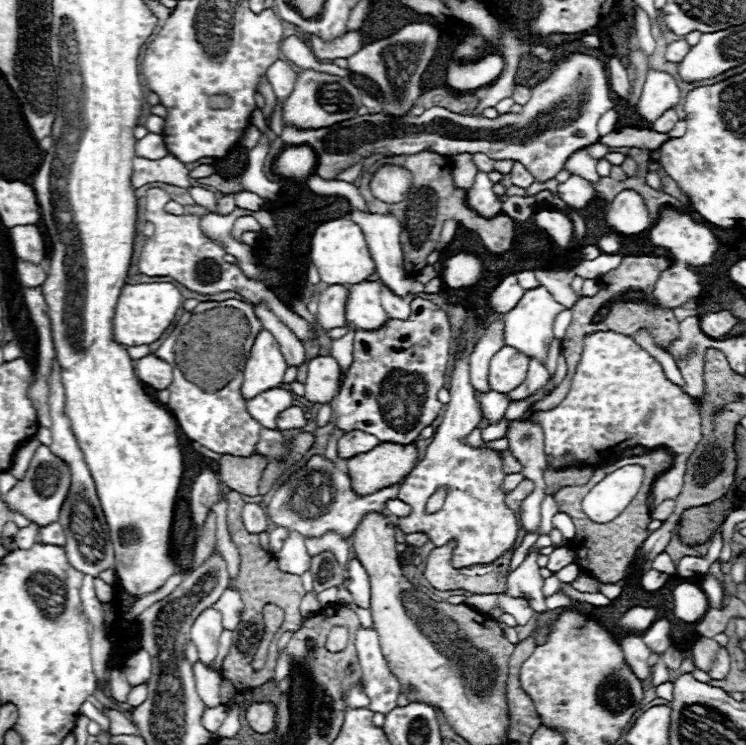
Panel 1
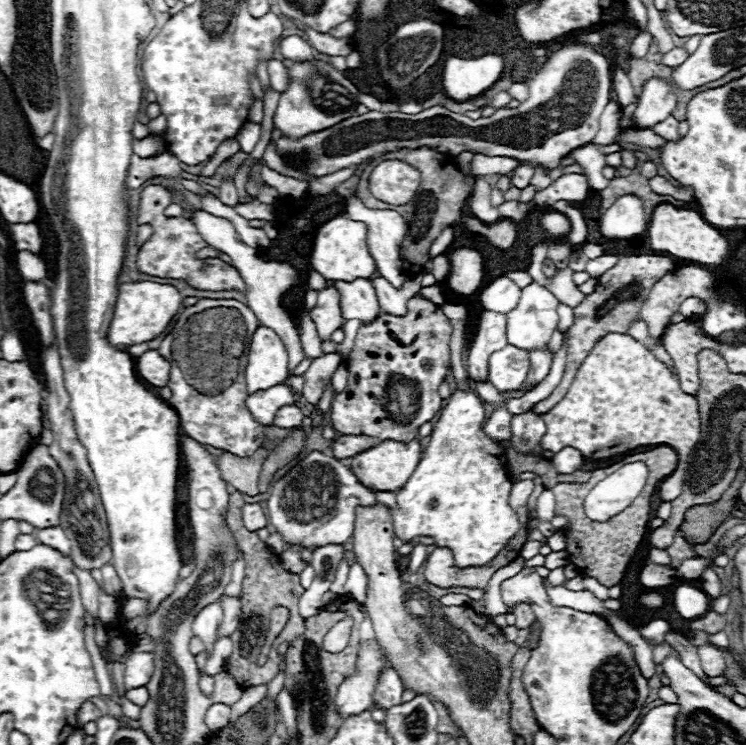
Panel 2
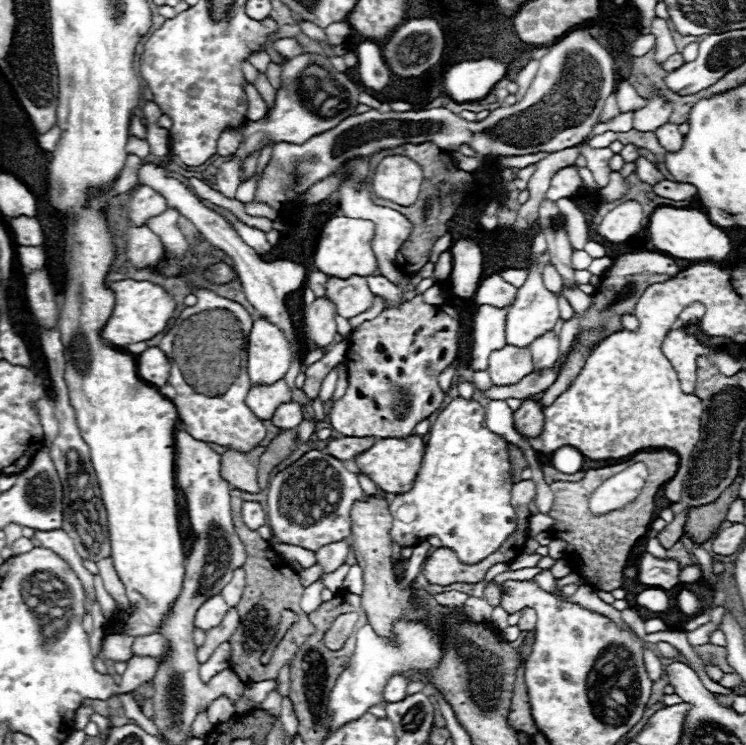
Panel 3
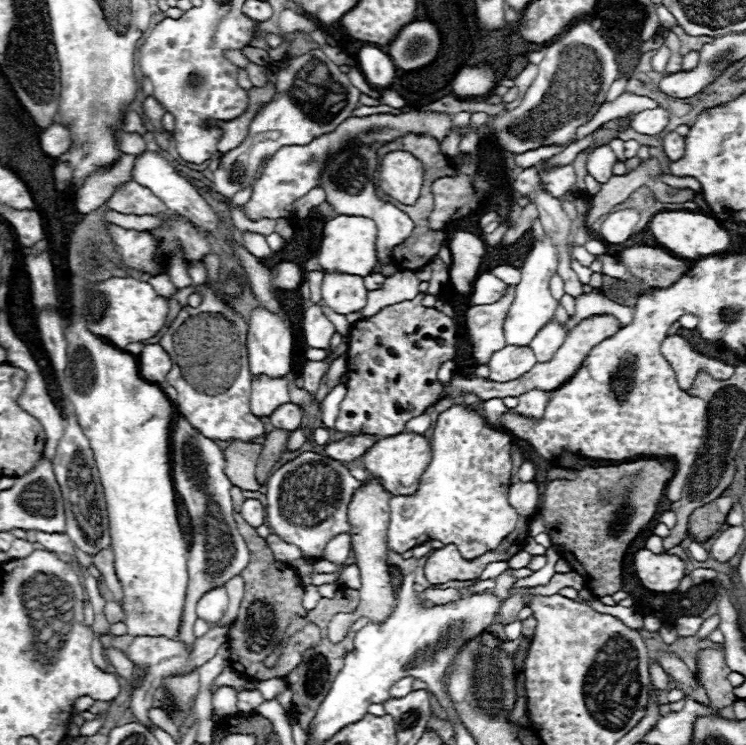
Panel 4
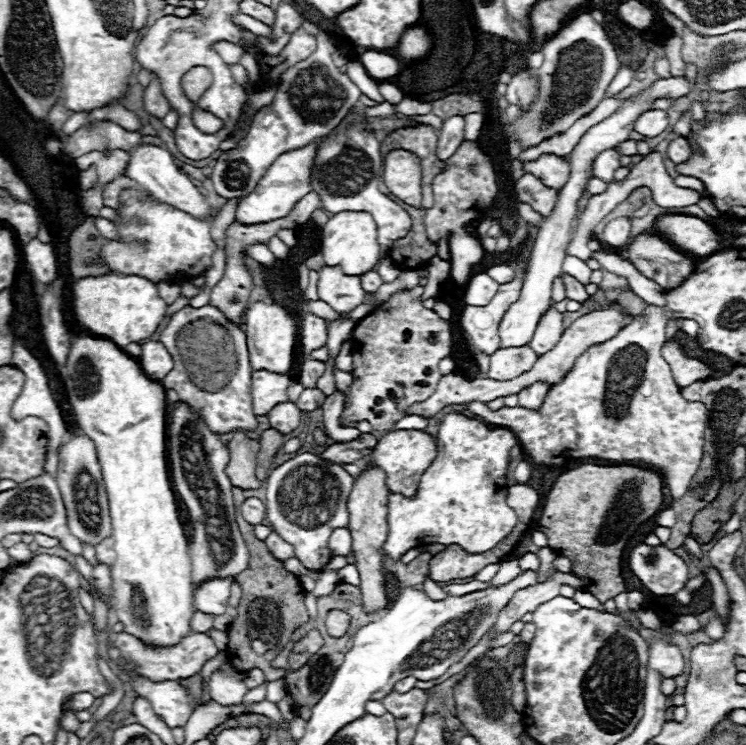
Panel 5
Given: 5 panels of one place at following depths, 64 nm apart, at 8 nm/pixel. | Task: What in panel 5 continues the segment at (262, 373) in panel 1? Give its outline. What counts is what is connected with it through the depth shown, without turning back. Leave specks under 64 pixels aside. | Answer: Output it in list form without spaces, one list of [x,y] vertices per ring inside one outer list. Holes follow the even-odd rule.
[[[256,302],[250,306],[246,312],[246,344],[250,352],[250,366],[254,372],[258,370],[268,370],[276,374],[288,374],[292,368],[292,358],[294,358],[294,344],[296,344],[296,318],[286,312],[280,304],[266,304],[266,302]]]

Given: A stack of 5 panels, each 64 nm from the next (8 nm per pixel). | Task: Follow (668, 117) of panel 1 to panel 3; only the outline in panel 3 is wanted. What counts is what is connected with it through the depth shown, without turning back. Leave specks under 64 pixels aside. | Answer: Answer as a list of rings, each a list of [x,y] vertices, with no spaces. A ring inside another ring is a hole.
[[[666,122],[662,124],[662,128],[658,128],[658,132],[654,132],[656,138],[660,140],[660,144],[668,150],[668,152],[676,152],[682,148],[682,140],[684,136],[678,132],[678,124]]]

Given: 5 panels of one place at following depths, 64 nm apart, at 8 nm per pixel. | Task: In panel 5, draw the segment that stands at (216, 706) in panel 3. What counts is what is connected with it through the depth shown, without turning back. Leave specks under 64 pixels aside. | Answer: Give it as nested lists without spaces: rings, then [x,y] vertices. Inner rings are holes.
[[[224,664],[216,674],[212,674],[210,678],[210,696],[214,702],[222,704],[222,706],[234,706],[242,702],[242,696],[246,694],[246,684],[234,676],[242,676],[240,672],[236,672],[230,664]]]

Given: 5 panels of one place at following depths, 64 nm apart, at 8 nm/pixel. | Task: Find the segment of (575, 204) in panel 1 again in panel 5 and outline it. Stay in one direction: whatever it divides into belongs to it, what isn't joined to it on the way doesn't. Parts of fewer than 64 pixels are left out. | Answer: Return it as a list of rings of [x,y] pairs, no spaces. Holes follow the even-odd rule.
[[[540,156],[534,162],[526,162],[524,172],[530,172],[534,176],[538,176],[542,180],[542,184],[546,184],[548,188],[554,188],[556,192],[562,190],[570,178],[570,164],[564,162],[558,156]]]

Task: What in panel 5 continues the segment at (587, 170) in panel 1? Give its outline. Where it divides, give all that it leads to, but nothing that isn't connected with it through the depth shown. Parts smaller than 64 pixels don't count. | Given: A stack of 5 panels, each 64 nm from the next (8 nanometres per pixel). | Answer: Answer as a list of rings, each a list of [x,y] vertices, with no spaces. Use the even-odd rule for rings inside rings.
[[[614,150],[600,152],[600,154],[594,158],[594,164],[592,164],[594,176],[600,178],[600,180],[604,180],[604,182],[610,182],[610,180],[612,180],[616,168],[620,168],[620,160],[618,160],[618,154],[616,154]]]

